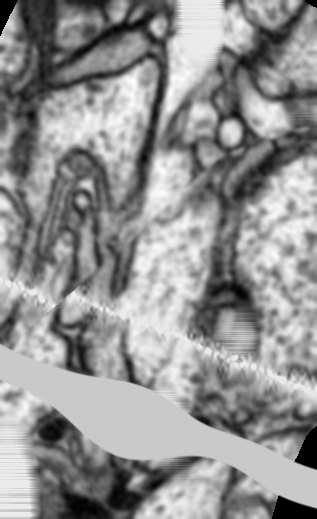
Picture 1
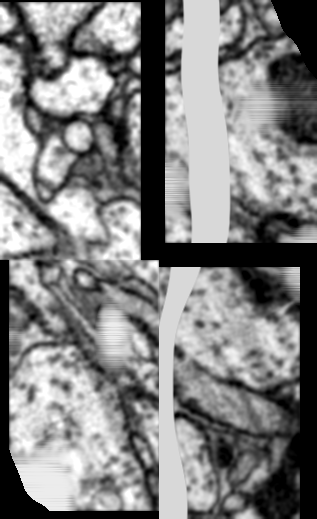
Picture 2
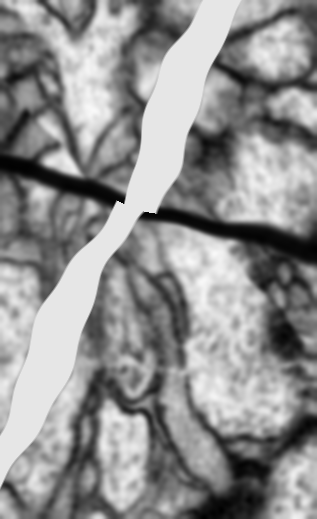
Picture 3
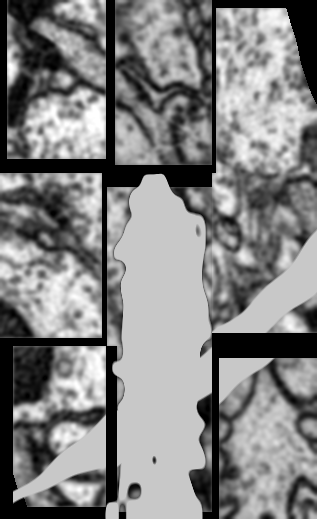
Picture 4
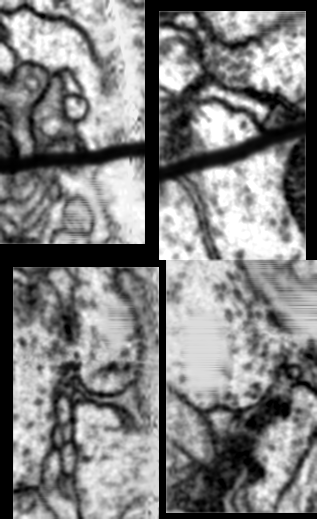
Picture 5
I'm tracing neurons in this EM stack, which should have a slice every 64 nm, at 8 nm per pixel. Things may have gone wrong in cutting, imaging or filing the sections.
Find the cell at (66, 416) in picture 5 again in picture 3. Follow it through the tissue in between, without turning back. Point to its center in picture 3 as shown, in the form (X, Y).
(86, 425)

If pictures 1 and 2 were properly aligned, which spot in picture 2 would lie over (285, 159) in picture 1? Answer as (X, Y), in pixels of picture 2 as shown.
(128, 124)

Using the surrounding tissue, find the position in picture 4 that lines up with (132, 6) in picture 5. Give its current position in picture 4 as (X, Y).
(271, 518)

